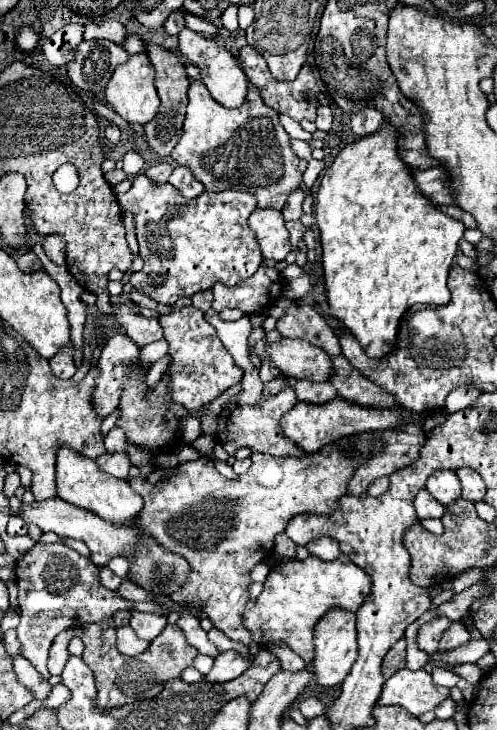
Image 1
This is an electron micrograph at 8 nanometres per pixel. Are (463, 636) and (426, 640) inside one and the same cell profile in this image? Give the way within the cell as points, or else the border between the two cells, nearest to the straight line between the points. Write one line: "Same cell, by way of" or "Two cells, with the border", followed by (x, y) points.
Two cells, with the border (438, 651), (439, 643), (442, 639), (442, 634), (450, 627), (451, 621)

